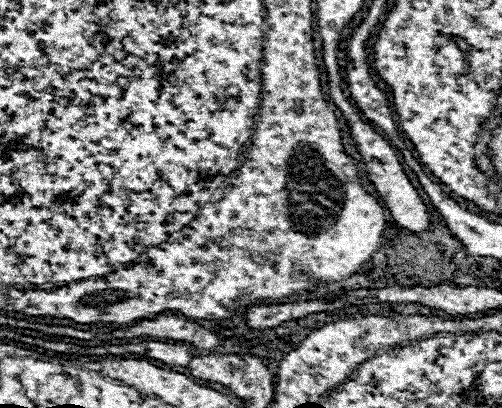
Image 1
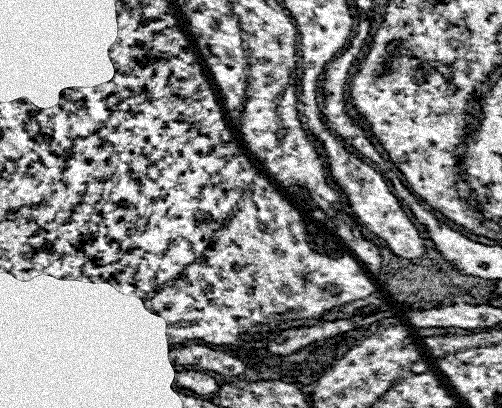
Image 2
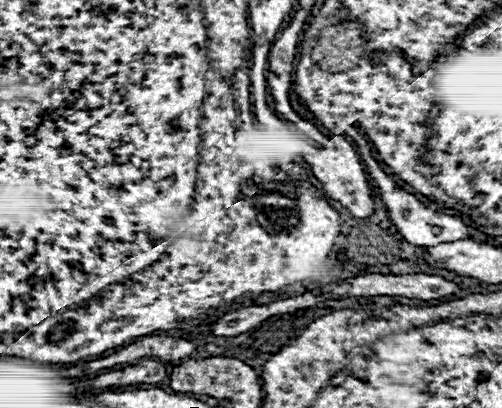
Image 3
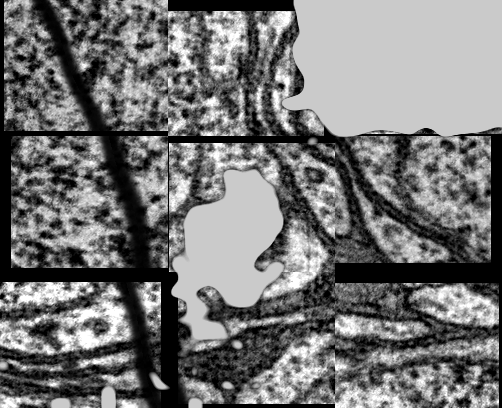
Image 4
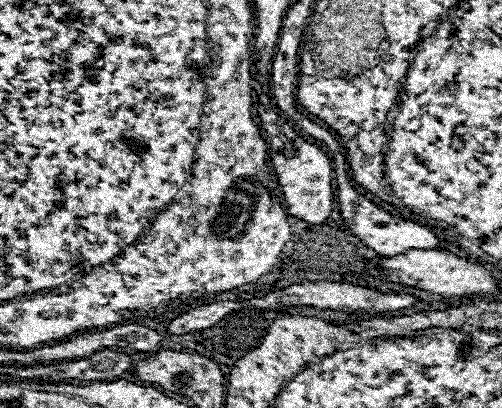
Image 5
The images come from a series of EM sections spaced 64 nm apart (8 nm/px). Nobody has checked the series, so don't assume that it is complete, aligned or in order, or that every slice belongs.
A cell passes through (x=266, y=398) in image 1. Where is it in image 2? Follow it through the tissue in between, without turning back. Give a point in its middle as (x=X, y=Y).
(x=279, y=403)

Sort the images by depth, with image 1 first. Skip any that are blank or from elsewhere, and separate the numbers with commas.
1, 2, 3, 4, 5

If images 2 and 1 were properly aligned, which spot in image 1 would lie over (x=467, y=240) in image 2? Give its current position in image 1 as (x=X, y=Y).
(x=462, y=216)

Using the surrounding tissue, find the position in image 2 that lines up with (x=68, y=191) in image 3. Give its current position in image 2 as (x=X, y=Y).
(x=138, y=190)

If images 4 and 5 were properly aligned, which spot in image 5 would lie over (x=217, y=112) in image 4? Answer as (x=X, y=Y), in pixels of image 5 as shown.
(x=225, y=85)

